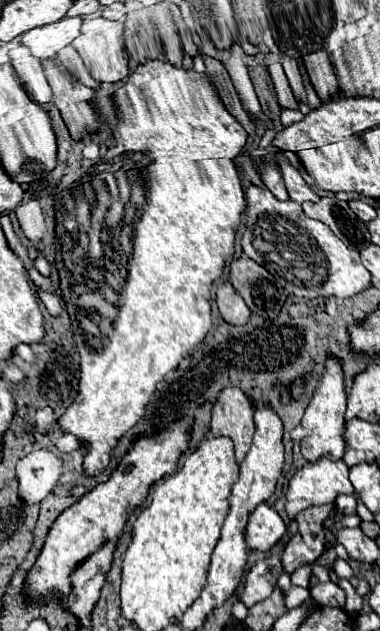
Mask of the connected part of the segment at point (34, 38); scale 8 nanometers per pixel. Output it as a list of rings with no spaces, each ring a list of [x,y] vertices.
[[[62,17],[46,27],[30,29],[22,35],[22,45],[26,45],[38,59],[54,59],[56,53],[70,45],[82,27],[82,17]]]

